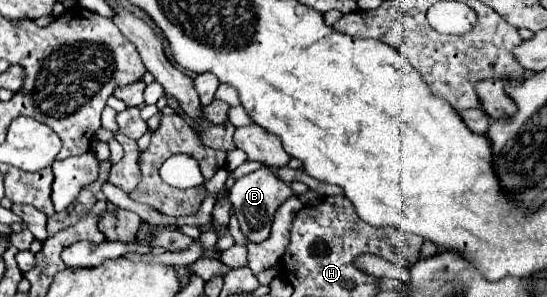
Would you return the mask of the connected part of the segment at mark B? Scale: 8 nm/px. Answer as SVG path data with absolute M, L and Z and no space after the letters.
M261 166L259 170L255 170L243 178L237 178L233 188L229 190L229 200L233 204L237 220L241 224L241 232L247 236L249 242L263 242L269 238L273 216L275 216L277 208L291 196L293 196L291 186L285 184L283 180L279 180L273 174L273 170L267 166Z

